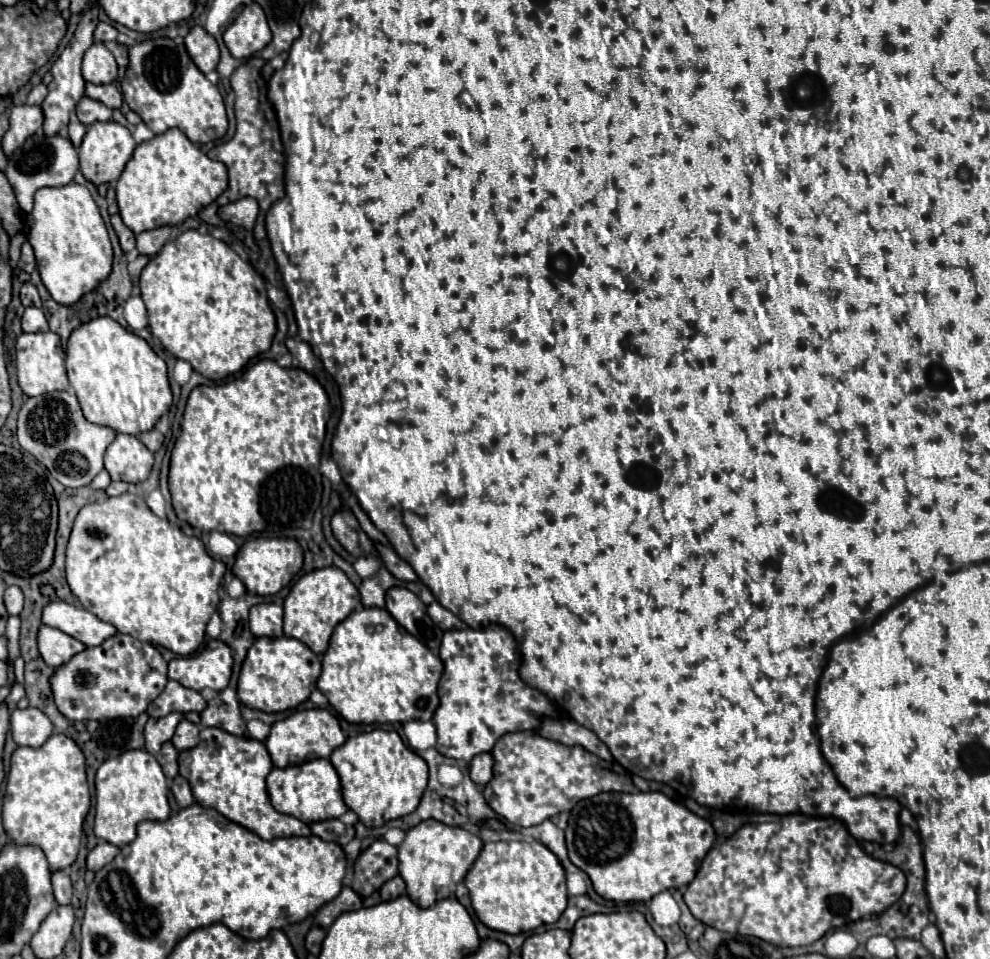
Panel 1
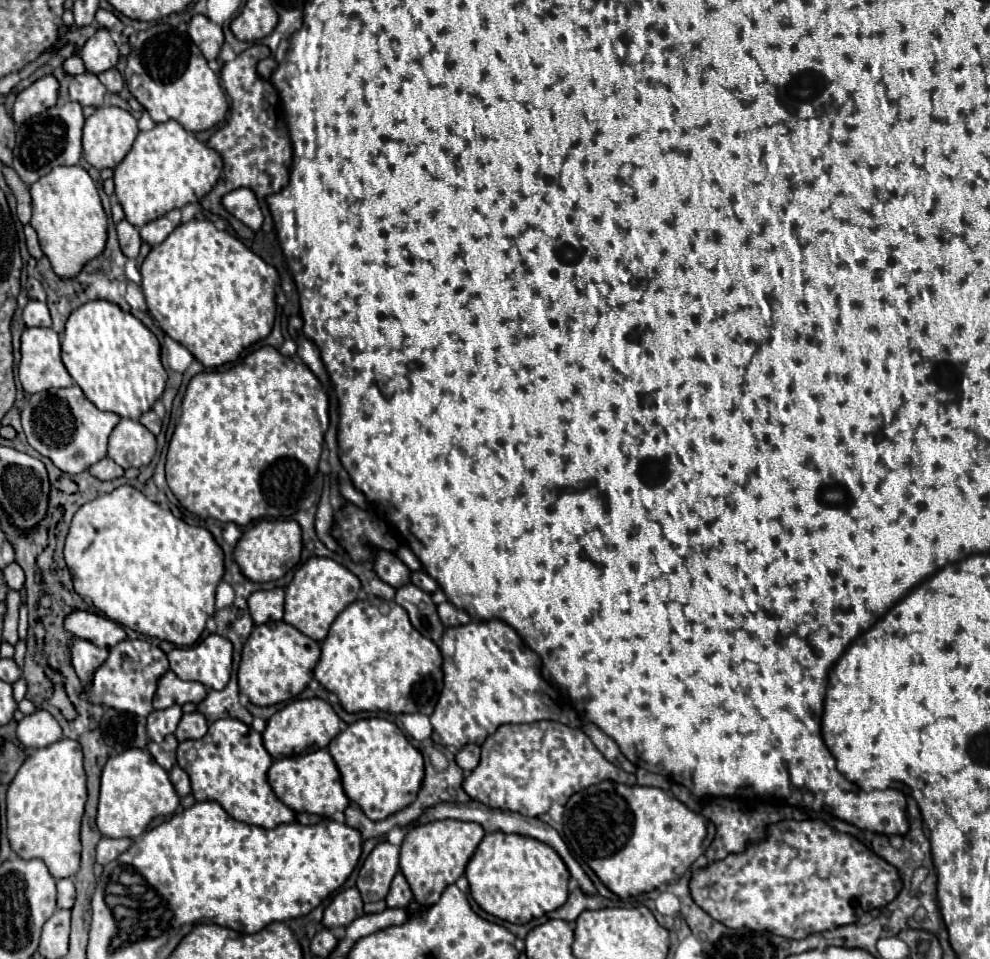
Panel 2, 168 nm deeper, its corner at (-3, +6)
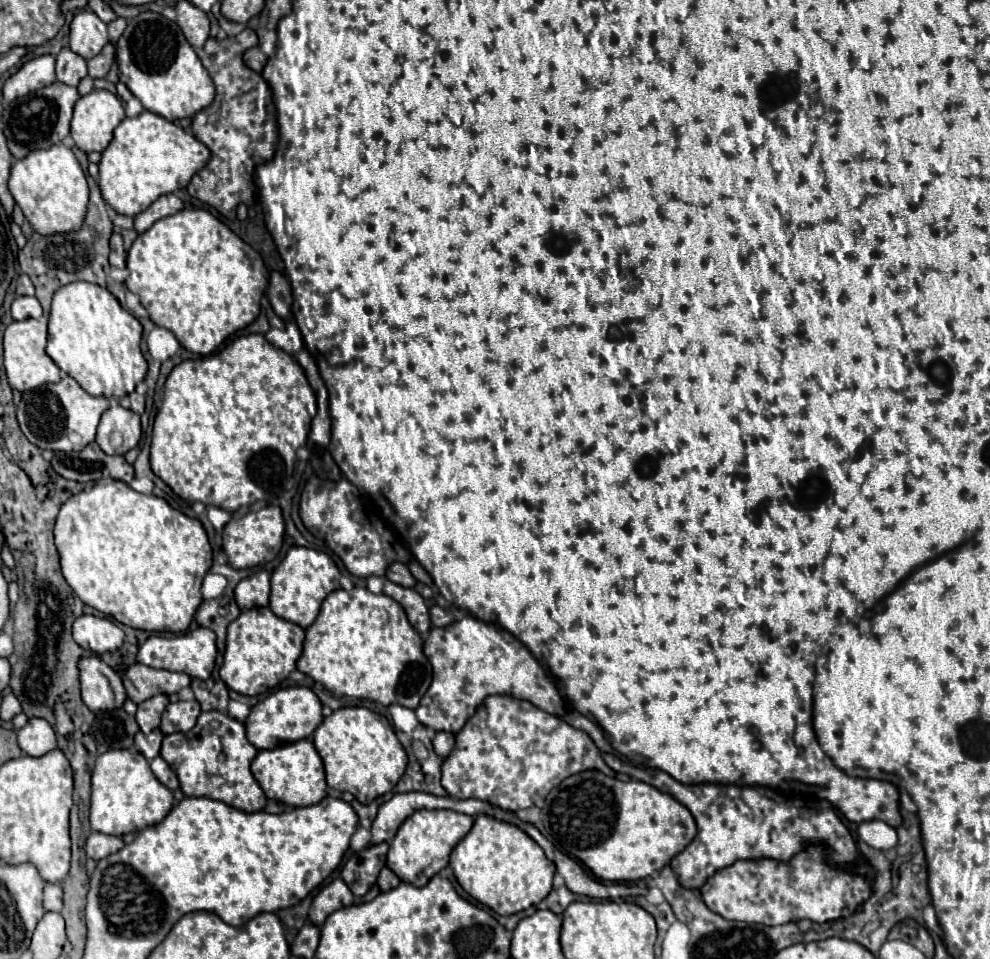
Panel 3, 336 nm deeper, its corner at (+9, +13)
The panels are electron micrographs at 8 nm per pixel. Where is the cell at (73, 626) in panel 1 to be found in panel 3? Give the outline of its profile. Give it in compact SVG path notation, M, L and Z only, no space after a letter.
M79 616L73 624L73 640L87 652L115 652L125 642L125 632L111 620L99 616Z

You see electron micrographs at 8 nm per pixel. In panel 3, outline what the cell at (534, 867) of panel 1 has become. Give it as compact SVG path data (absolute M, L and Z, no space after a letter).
M493 816L475 818L469 834L453 848L449 866L469 896L501 916L517 914L539 904L551 892L555 874L555 864L545 856L543 848L531 840L531 836L519 826L495 820Z

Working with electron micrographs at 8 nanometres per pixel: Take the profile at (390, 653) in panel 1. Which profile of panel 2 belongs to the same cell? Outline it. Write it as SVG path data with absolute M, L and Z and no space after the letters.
M359 599L351 603L331 625L329 635L321 643L321 659L315 667L315 679L329 691L337 693L341 705L349 713L389 711L389 713L423 713L431 715L443 689L443 659L437 645L423 637L409 621L403 607L387 601L389 613L381 611L383 599Z

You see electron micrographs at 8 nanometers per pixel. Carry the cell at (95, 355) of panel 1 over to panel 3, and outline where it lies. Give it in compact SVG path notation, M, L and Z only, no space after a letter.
M77 280L65 284L53 296L47 354L91 396L123 398L131 394L147 374L147 360L139 348L141 332L143 326L139 320L129 314L107 288Z

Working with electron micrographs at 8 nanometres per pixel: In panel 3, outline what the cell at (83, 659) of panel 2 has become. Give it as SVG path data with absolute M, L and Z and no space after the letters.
M97 656L81 658L81 694L91 712L117 710L127 700L121 676Z

